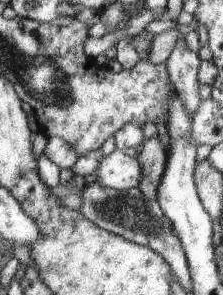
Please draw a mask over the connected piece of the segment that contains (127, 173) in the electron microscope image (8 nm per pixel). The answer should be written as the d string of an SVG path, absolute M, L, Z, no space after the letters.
M118 148L109 155L103 155L103 159L99 163L99 167L94 171L97 176L96 182L105 187L105 189L115 189L116 191L125 191L137 188L141 180L141 165L137 158L129 157Z

